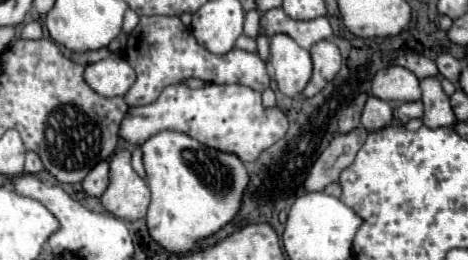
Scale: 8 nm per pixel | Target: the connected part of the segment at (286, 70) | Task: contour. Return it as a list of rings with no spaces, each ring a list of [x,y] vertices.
[[[273,35],[269,39],[271,67],[277,87],[287,97],[297,97],[311,79],[311,57],[309,51],[299,47],[289,35]]]

